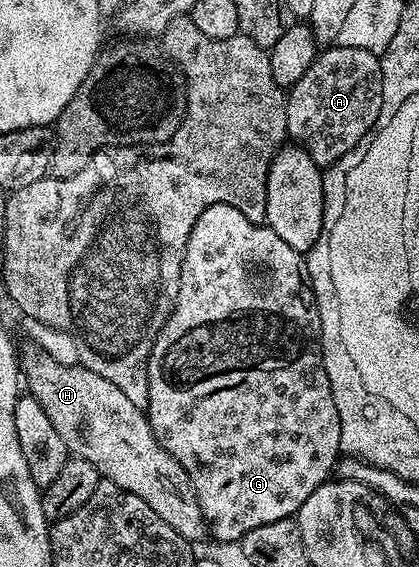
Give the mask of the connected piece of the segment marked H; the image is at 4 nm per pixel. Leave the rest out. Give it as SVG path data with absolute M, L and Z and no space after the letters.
M32 342L20 345L19 372L28 395L43 406L47 418L51 418L51 426L55 426L59 438L63 438L70 457L78 456L91 462L102 478L143 498L143 502L147 502L147 506L151 506L151 510L184 540L206 539L207 521L199 506L195 486L191 486L191 478L187 478L187 470L163 450L151 430L148 415L135 406L119 386L107 382L107 378L99 378L95 370L80 363L55 362L51 354Z

